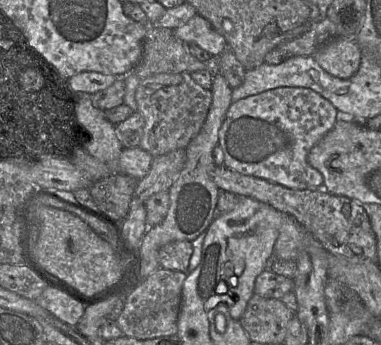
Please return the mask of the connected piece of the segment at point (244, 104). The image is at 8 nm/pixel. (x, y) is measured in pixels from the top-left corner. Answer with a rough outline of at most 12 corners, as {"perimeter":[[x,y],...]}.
{"perimeter":[[306,87],[233,102],[224,166],[323,189],[311,148],[341,118]]}

